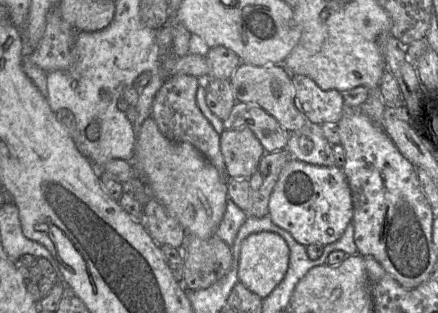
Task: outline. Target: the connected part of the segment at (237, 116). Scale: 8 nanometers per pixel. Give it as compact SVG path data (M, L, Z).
M236 102L229 117L223 122L226 130L250 129L266 153L286 149L291 133L263 108L253 103Z

